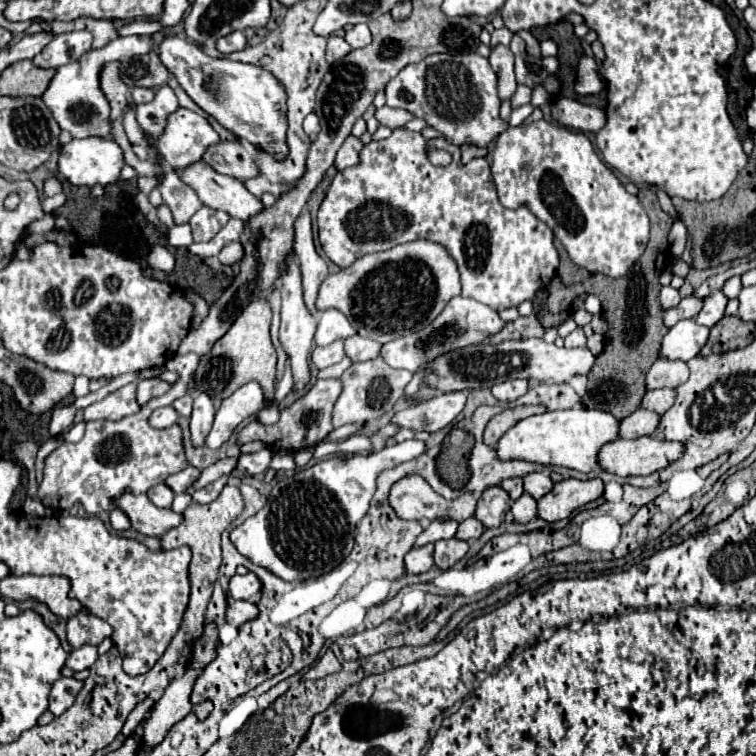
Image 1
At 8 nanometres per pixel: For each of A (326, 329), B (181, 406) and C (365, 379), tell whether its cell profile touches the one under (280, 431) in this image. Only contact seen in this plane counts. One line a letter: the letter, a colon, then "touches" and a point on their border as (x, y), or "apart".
A: apart
B: apart
C: touches (335, 403)

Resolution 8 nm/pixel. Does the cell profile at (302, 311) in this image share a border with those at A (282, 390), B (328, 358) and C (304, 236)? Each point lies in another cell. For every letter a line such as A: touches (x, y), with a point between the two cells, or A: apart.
A: touches (292, 372)
B: touches (310, 353)
C: touches (302, 286)

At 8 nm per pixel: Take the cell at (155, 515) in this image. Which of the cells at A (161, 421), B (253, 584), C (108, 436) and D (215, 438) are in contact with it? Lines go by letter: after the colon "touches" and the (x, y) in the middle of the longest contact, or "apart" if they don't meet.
A: apart
B: apart
C: touches (122, 492)
D: apart

